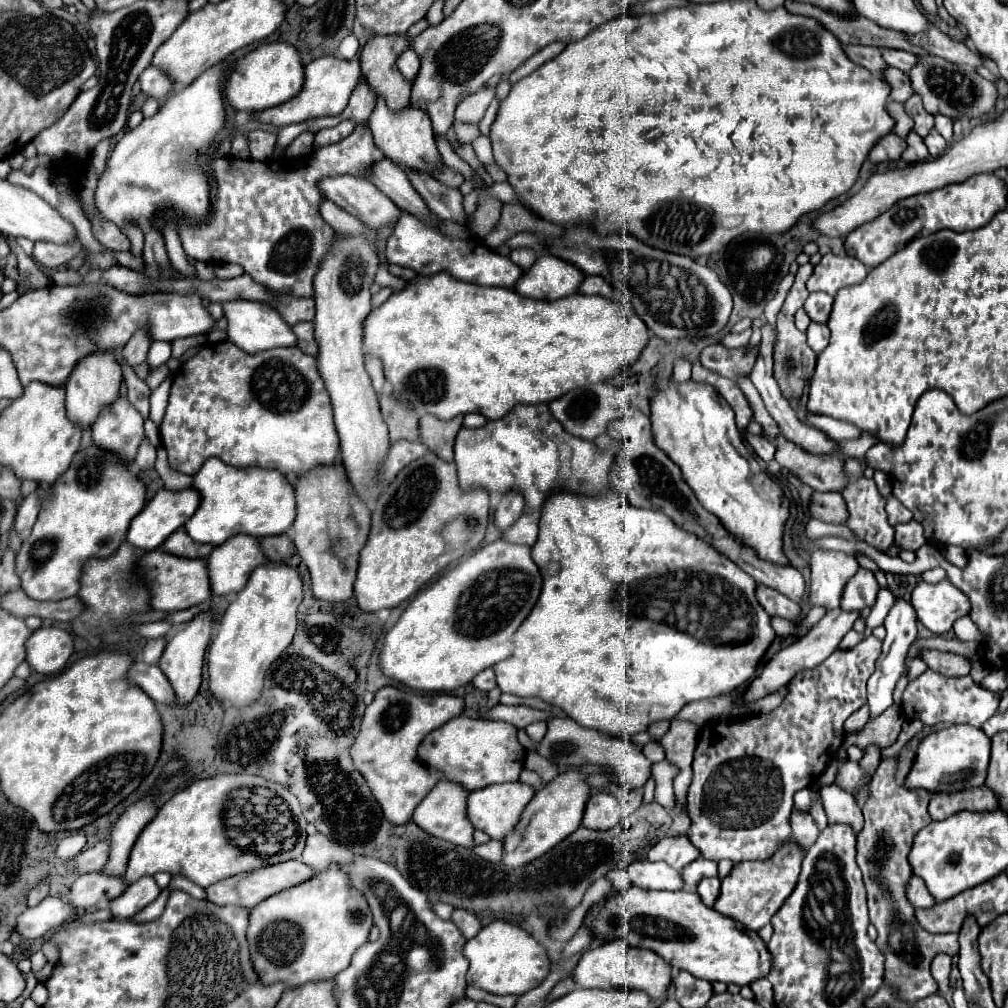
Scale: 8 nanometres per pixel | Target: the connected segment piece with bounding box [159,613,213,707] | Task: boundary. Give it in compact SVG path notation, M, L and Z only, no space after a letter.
M201 613L193 621L181 627L165 645L165 651L159 659L159 669L163 675L169 679L173 691L175 691L175 705L187 705L193 701L193 697L199 691L201 685L201 673L203 673L203 659L205 659L205 649L209 645L209 639L213 635L213 615L211 613Z

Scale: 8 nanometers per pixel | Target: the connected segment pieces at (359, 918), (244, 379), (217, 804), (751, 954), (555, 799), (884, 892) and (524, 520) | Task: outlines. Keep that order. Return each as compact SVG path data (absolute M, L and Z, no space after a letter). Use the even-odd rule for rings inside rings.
M331 865L331 869L315 873L311 881L277 893L249 911L251 963L263 985L285 983L293 989L309 981L329 981L349 967L353 953L367 943L371 927L367 901L357 889L351 889L347 875Z
M231 341L201 347L175 373L169 405L159 429L169 465L191 477L209 457L217 457L233 467L271 467L285 475L299 475L303 469L311 469L311 465L323 465L323 461L339 457L329 393L315 369L315 359L297 347L275 347L253 355L243 353Z
M215 775L201 779L175 793L157 813L157 817L143 829L133 845L125 881L131 885L143 875L165 871L169 875L183 875L199 887L209 887L221 879L255 871L267 865L277 865L289 859L299 859L305 847L305 817L301 815L297 797L283 785L271 783L257 775Z
M631 887L627 893L609 897L589 917L593 935L601 941L627 939L631 945L641 945L659 953L673 967L689 971L705 981L721 981L735 985L751 985L771 971L773 955L757 931L747 931L739 921L717 913L703 905L697 893L671 891L651 893Z
M565 771L557 775L551 783L547 783L535 797L529 801L525 811L521 813L515 829L503 839L503 863L507 867L523 867L527 861L533 861L553 849L563 837L569 837L579 825L583 817L585 803L589 799L589 785L585 783L585 775L579 771Z
M899 753L881 761L873 783L871 801L863 807L865 827L857 835L857 865L863 871L863 883L867 889L869 919L877 929L877 947L885 955L885 983L893 985L903 999L915 1003L937 993L937 981L933 979L929 965L937 953L955 955L959 949L957 933L927 933L915 919L915 909L907 899L905 887L913 877L913 869L907 861L913 837L931 823L927 805L931 793L927 789L907 789L895 783Z
M545 403L515 405L505 417L487 421L485 427L461 427L455 439L455 465L461 489L481 487L493 493L519 489L525 497L521 517L503 531L501 539L531 547L537 541L537 523L545 497L555 489L569 489L581 495L599 495L609 489L607 475L613 455L601 453L593 441L579 441L571 437L555 417L551 417Z

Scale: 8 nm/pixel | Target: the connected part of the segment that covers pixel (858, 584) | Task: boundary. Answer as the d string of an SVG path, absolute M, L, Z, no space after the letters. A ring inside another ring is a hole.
M859 569L855 577L843 589L843 609L845 611L863 611L865 607L873 607L879 593L879 583L875 575L867 569Z

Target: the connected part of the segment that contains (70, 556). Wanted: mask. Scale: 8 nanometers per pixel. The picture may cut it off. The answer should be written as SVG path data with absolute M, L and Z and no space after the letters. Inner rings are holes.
M95 445L79 449L79 453L73 457L71 469L67 469L67 473L55 481L53 493L47 499L47 505L43 505L39 511L37 523L33 525L33 533L17 551L15 573L21 579L21 589L35 601L61 601L75 597L85 561L91 557L109 557L123 543L131 519L143 509L143 505L145 485L131 473L127 465L123 465L113 453L103 453L103 449Z

